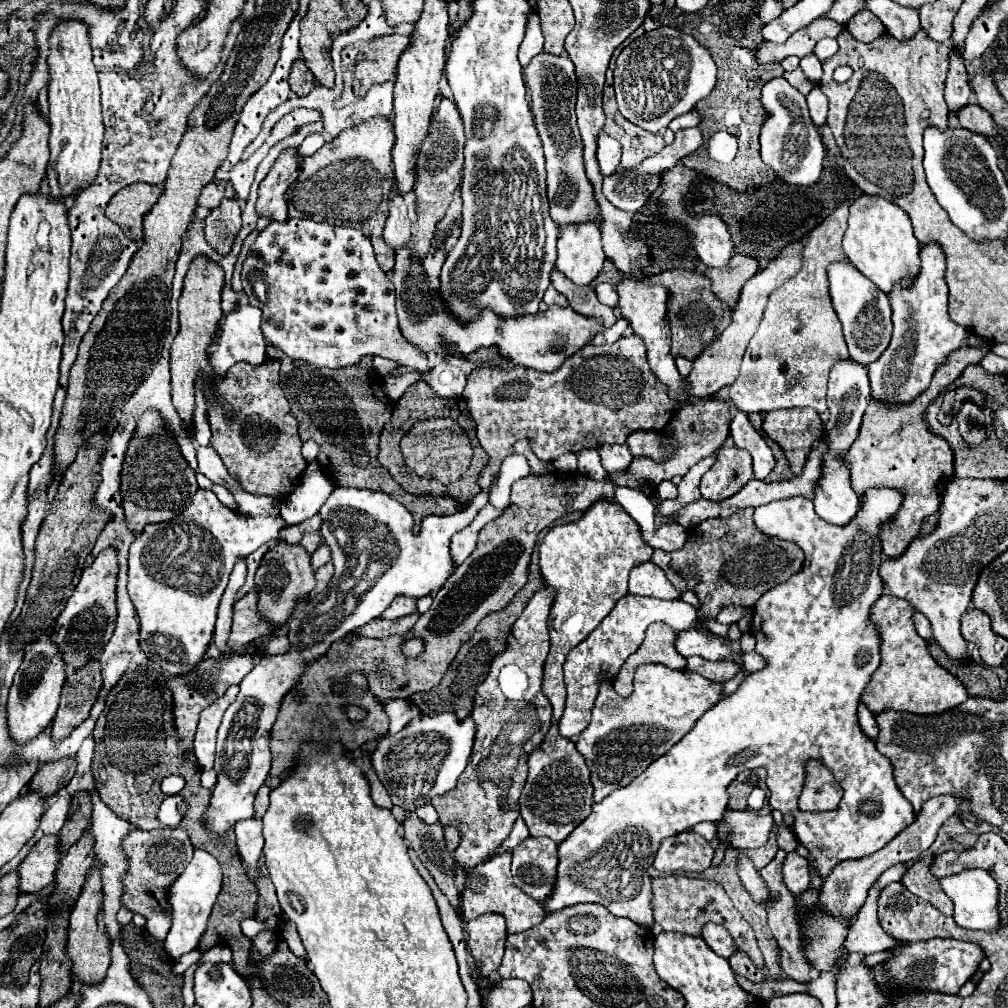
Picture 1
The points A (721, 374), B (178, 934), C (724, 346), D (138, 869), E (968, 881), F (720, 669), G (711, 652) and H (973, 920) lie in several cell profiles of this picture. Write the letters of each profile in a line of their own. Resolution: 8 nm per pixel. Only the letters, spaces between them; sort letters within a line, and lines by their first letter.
A C
B
D
E H
F
G

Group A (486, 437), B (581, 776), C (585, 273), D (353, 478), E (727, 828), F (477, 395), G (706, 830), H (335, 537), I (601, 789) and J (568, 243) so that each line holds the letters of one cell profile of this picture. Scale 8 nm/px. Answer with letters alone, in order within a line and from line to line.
A F
B
C J
D
E
G
H
I

